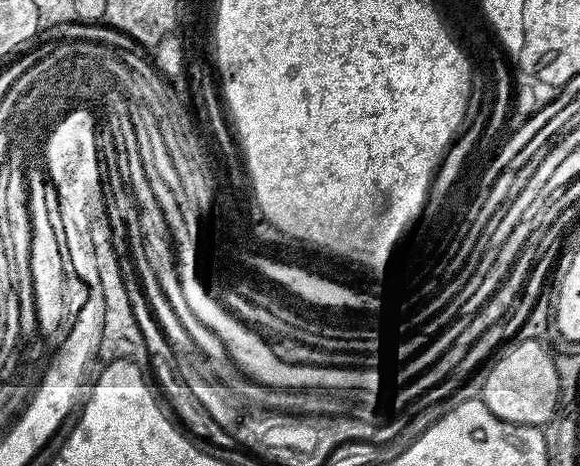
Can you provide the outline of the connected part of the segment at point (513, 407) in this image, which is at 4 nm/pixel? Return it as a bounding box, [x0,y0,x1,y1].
[480,339,560,428]

